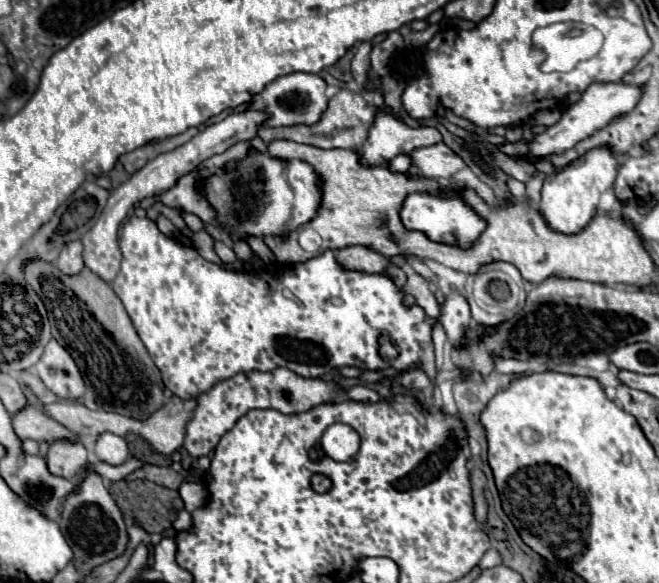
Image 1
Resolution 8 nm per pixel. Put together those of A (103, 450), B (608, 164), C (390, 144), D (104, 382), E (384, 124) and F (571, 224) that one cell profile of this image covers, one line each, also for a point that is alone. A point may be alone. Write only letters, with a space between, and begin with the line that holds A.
A
B F
C E
D

